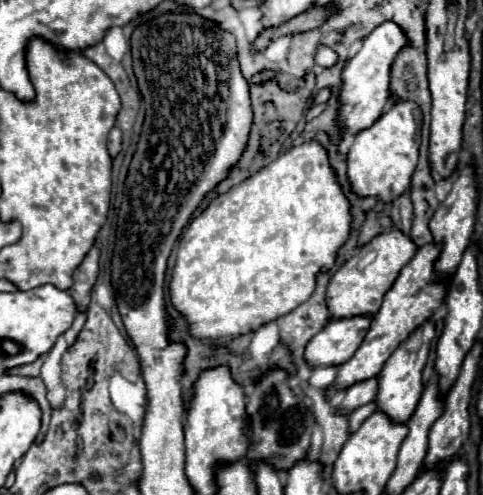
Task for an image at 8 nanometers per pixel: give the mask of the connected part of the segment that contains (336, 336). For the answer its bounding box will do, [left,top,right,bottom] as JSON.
[304,316,370,368]

